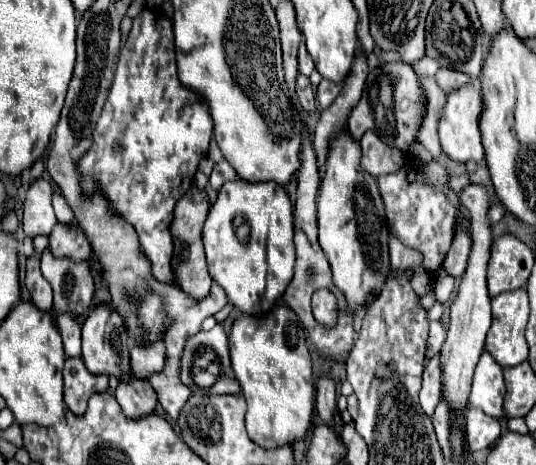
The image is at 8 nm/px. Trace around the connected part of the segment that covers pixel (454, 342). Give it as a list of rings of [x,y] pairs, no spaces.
[[[469,185],[461,193],[461,203],[463,207],[471,213],[471,255],[467,263],[467,271],[461,277],[461,285],[457,291],[457,297],[451,303],[451,321],[447,329],[447,341],[441,347],[441,357],[443,357],[443,369],[445,369],[445,391],[443,399],[451,403],[453,409],[457,409],[461,415],[467,411],[467,397],[471,391],[471,375],[473,369],[479,361],[479,355],[483,353],[483,343],[491,325],[491,297],[487,293],[487,283],[485,283],[485,271],[487,271],[487,259],[489,259],[489,247],[491,247],[491,225],[489,225],[489,191],[485,185]]]

